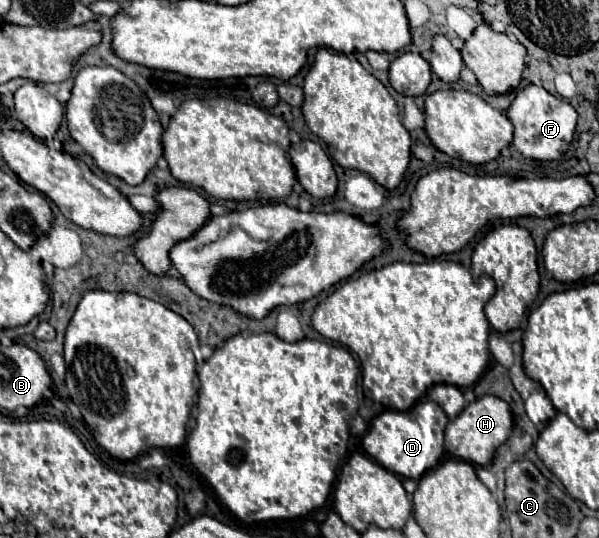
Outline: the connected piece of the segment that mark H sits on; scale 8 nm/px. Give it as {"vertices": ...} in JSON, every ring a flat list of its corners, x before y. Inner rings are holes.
{"vertices":[[482,396,470,402,454,420,448,422,446,434,444,434,444,448,448,450,448,454,460,460,466,460,478,466,488,466,492,462,496,448,502,442,506,442,506,438,510,436,510,430,512,430,510,406,496,396]]}

